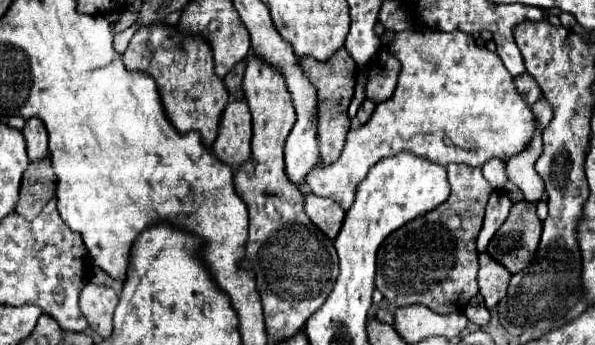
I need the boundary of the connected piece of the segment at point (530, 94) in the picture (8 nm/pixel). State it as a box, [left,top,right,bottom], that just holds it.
[514,74,542,104]

